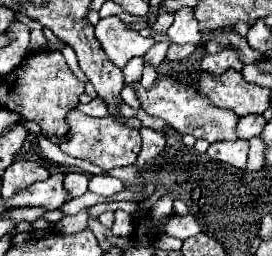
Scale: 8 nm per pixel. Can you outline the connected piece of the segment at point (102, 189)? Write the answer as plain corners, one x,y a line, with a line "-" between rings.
93,175
89,179
88,190
104,197
110,197
125,190
121,180
109,175

